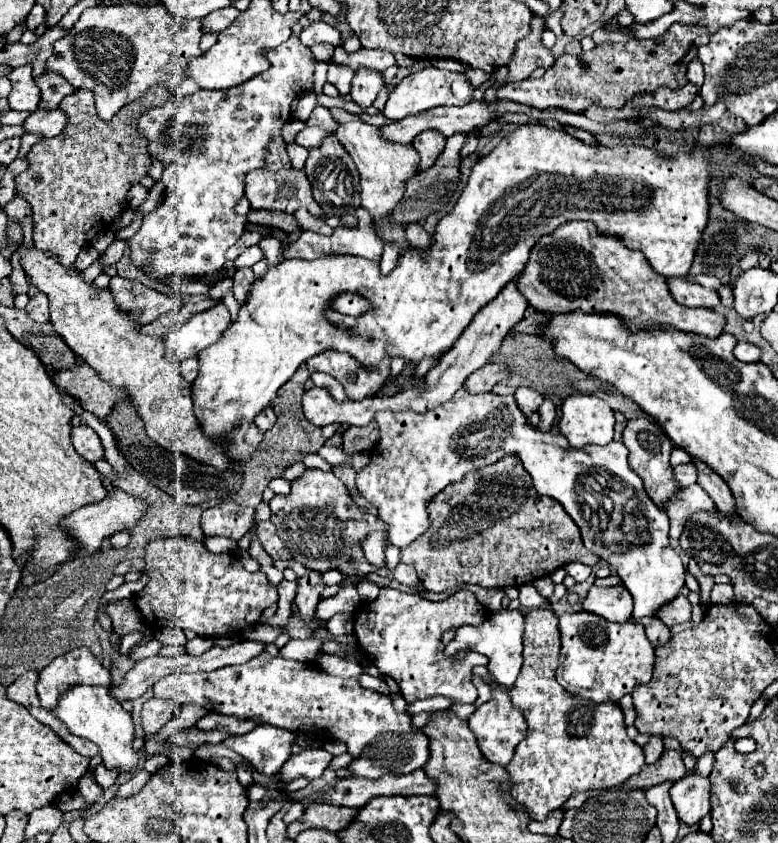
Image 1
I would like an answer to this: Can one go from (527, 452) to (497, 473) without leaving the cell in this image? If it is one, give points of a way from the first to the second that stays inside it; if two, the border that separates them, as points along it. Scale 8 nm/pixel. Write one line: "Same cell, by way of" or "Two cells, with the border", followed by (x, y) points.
Two cells, with the border (459, 482), (462, 481), (462, 478), (465, 478), (466, 474), (495, 464), (500, 459), (500, 456), (516, 455), (532, 477), (534, 488), (538, 493)

